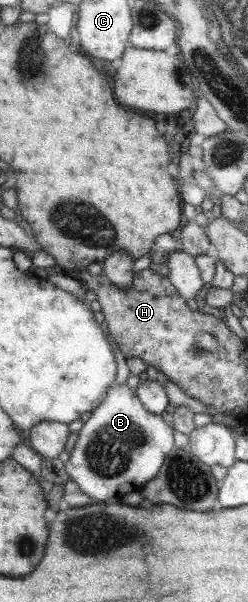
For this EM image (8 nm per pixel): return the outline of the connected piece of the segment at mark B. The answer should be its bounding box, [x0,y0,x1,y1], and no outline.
[65,384,174,503]

